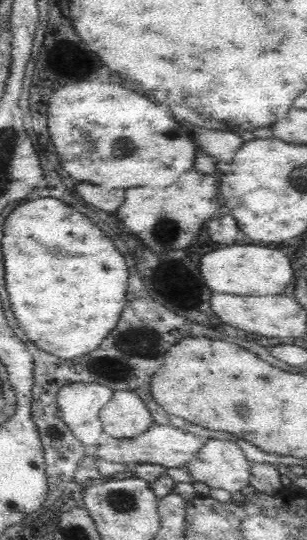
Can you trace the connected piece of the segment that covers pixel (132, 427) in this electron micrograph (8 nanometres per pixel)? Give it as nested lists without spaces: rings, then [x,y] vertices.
[[[114,391],[111,400],[104,404],[99,411],[99,418],[102,422],[103,432],[107,432],[109,436],[118,439],[137,436],[139,433],[145,432],[154,423],[145,402],[135,392],[129,391]]]

